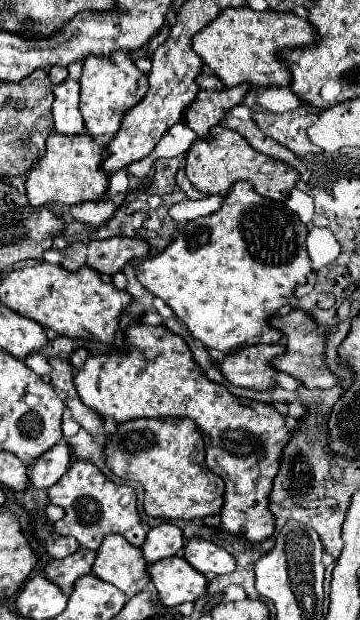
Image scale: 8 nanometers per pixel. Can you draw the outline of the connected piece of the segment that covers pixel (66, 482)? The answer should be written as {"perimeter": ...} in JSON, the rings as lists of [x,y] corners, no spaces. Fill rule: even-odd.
{"perimeter":[[[76,459],[70,465],[70,469],[64,473],[64,477],[52,489],[48,489],[48,497],[50,497],[50,503],[60,505],[66,511],[66,515],[52,525],[52,529],[58,537],[70,535],[82,547],[98,549],[106,535],[118,533],[136,547],[144,545],[146,531],[144,531],[138,511],[136,511],[134,489],[116,485],[92,461]]]}

